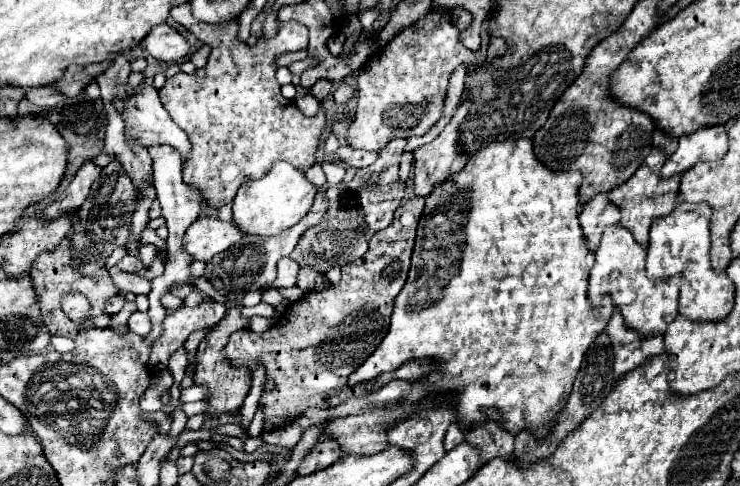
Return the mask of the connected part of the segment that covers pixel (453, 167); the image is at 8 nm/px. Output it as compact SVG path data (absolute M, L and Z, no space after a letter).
M465 103L459 105L457 113L453 115L451 123L443 129L443 133L433 139L431 143L419 147L413 151L415 155L415 169L413 169L413 181L415 189L413 193L417 197L429 197L429 193L443 183L449 175L459 173L465 163L467 155L461 153L457 137L459 137L459 127L465 119Z

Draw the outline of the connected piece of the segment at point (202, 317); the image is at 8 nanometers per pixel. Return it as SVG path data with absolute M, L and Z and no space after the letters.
M203 301L201 305L187 309L179 307L163 321L163 331L153 343L149 363L153 369L165 369L169 357L187 341L187 337L205 327L215 327L225 315L225 305L215 301Z

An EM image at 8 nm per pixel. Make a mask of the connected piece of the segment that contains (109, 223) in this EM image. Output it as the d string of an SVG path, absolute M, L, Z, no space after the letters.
M111 161L103 171L99 181L93 183L89 197L81 205L77 213L77 227L71 229L73 241L73 269L83 273L85 277L93 277L93 273L105 267L107 257L117 249L123 247L129 239L129 219L137 203L137 189L133 187L131 179L125 175L119 161Z

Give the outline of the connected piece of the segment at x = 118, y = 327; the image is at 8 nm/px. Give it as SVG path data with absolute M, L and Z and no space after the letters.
M125 303L125 307L123 307L117 315L111 317L109 327L111 327L115 333L125 333L125 331L127 331L127 321L129 321L131 313L135 313L135 311L137 311L137 305L135 305L135 303Z

